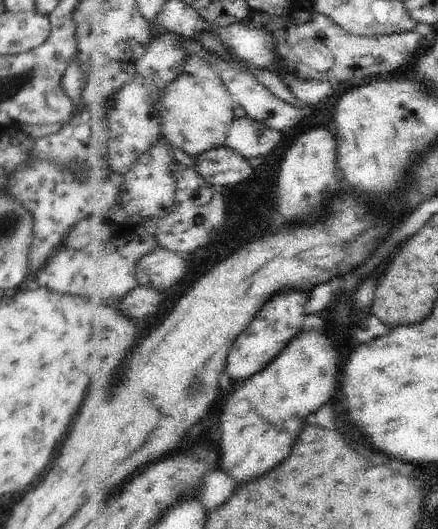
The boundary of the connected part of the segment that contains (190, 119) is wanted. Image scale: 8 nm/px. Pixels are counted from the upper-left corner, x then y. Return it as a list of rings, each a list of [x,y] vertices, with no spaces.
[[[190,55],[182,76],[163,91],[159,107],[165,137],[177,148],[184,149],[196,158],[201,153],[226,145],[237,115],[236,99],[219,71],[209,59],[193,55]]]

